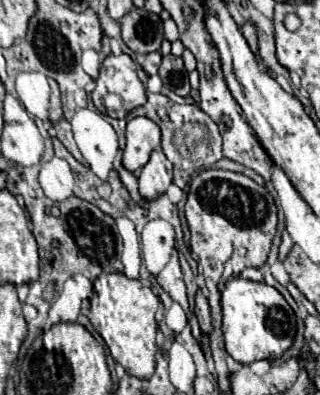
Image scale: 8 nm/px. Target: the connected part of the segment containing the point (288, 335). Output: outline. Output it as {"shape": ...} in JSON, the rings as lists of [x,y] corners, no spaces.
{"shape":[[[232,278],[222,292],[222,332],[226,352],[240,364],[278,360],[294,342],[296,316],[284,296],[266,282]]]}

